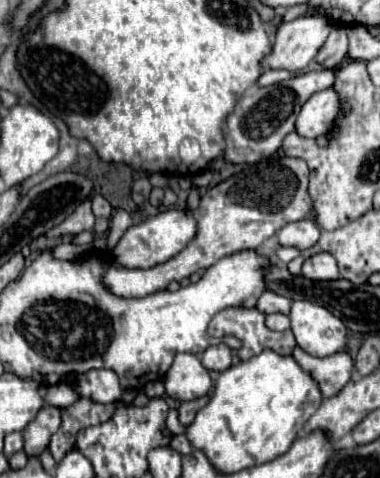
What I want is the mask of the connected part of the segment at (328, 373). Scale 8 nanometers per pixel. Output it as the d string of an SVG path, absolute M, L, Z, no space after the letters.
M297 346L293 358L303 368L303 372L307 372L317 382L325 398L335 396L349 382L353 372L353 360L347 352L337 352L327 358L313 358Z

